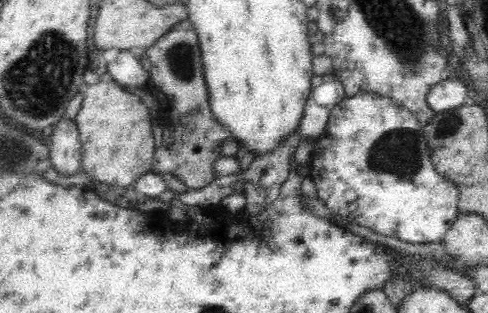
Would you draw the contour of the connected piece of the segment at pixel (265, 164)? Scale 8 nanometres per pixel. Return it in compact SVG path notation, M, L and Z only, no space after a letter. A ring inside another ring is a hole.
M298 123L292 131L288 131L286 135L280 135L280 139L276 141L276 145L272 149L258 152L248 169L216 177L216 180L212 181L206 188L188 190L186 195L182 195L179 199L187 206L210 206L218 204L225 197L242 194L248 199L246 208L250 209L250 212L260 212L272 204L272 201L278 196L282 182L289 177L292 155L301 139L301 127Z

